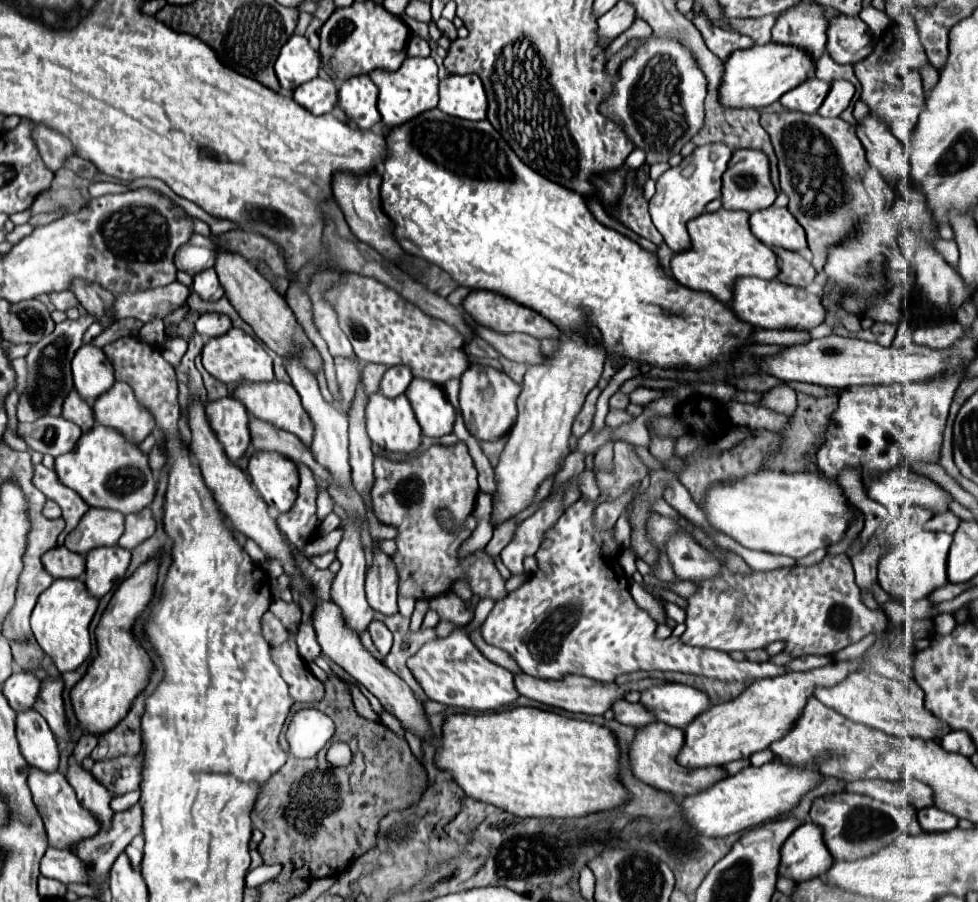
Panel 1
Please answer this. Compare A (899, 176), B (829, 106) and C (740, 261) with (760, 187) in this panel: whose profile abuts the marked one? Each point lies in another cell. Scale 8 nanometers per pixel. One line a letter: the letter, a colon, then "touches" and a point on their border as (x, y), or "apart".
A: apart
B: apart
C: touches (736, 209)

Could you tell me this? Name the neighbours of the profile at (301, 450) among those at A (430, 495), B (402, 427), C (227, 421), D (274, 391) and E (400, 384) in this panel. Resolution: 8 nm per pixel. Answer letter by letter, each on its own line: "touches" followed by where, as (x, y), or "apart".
A: apart
B: apart
C: touches (248, 430)
D: touches (281, 429)
E: apart

